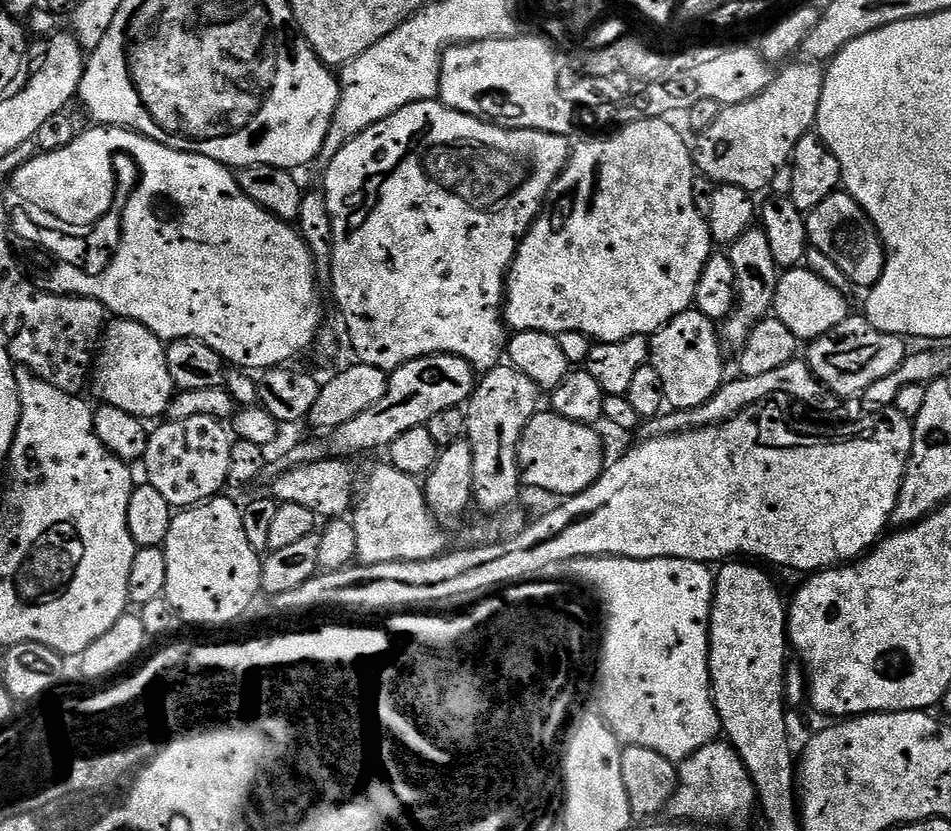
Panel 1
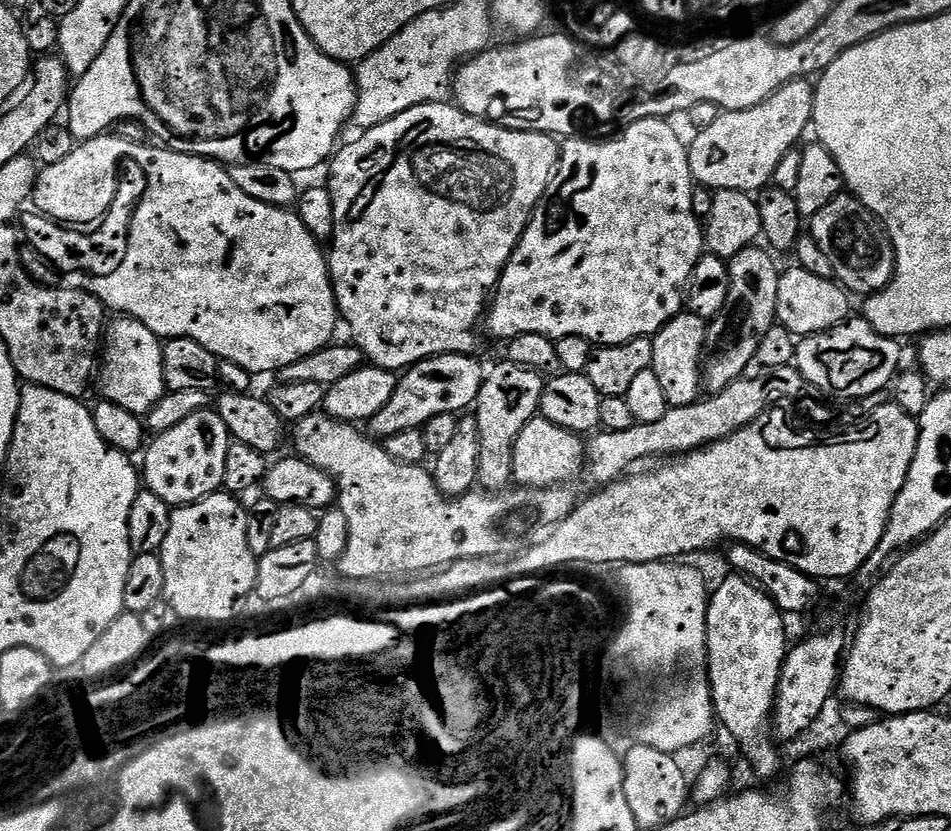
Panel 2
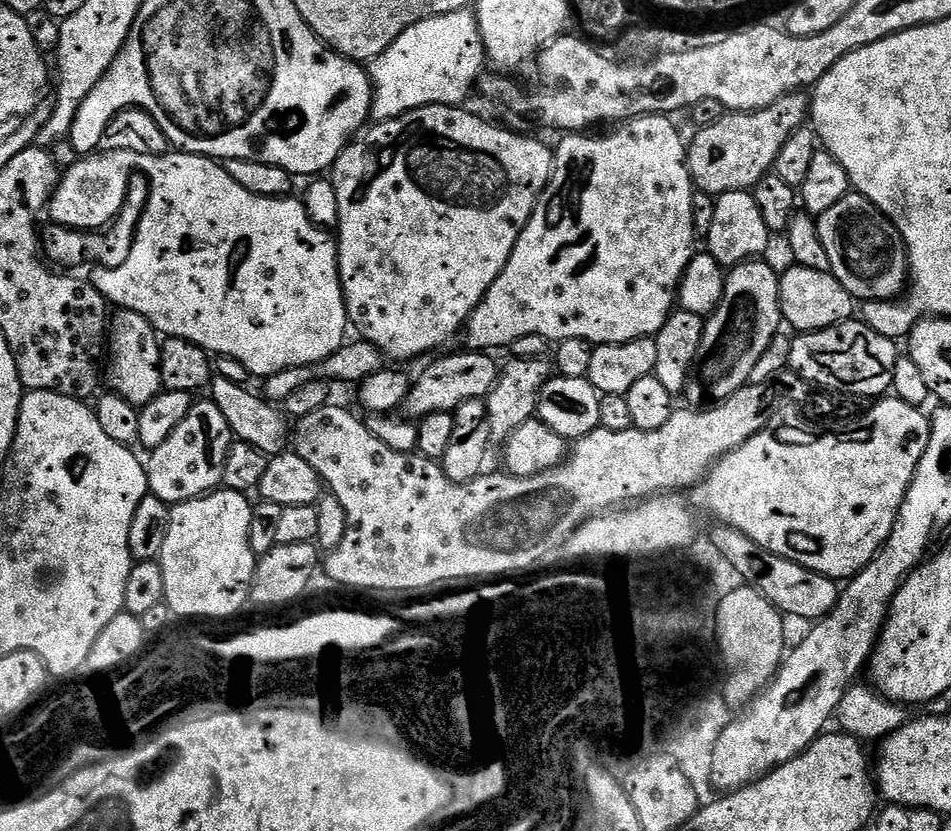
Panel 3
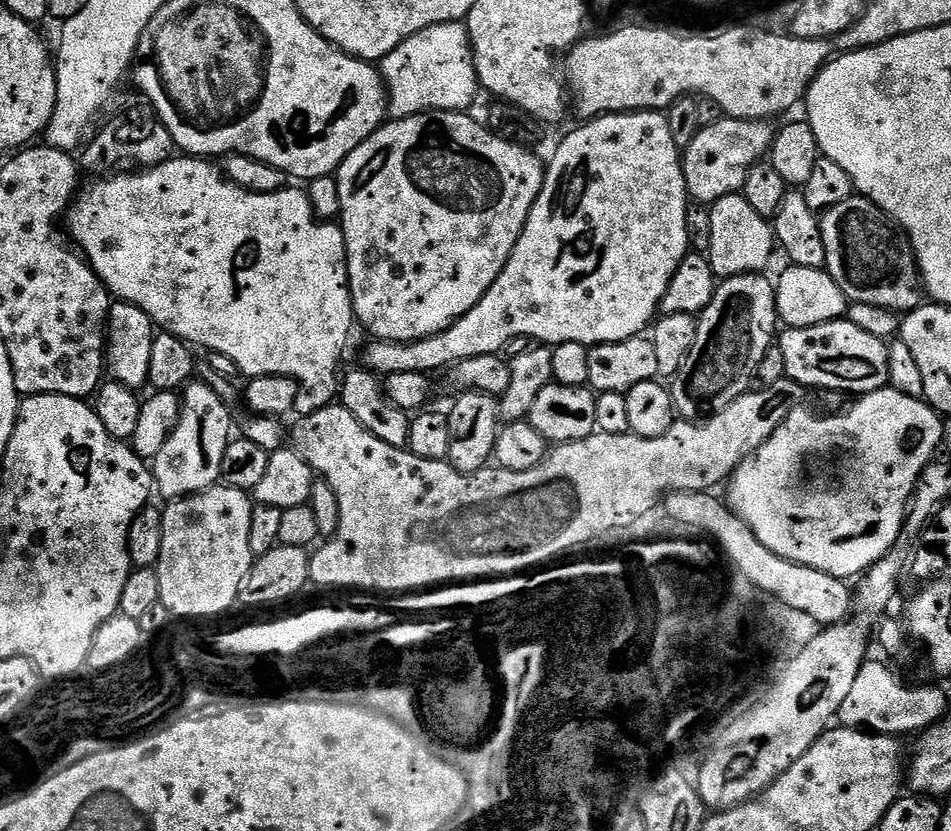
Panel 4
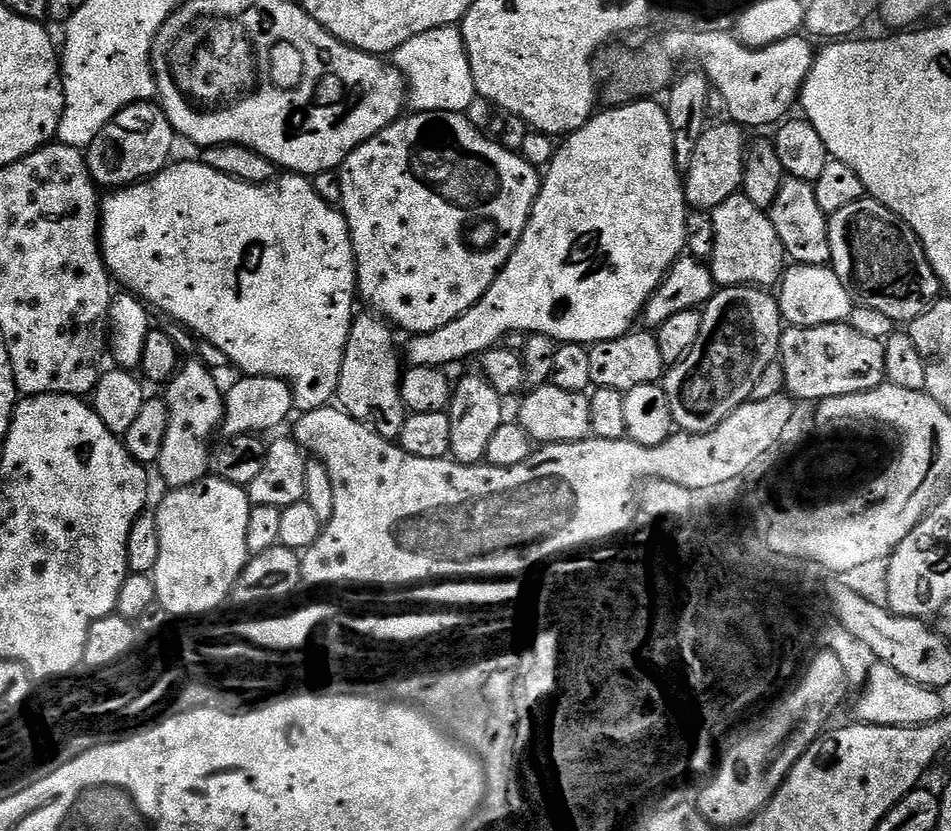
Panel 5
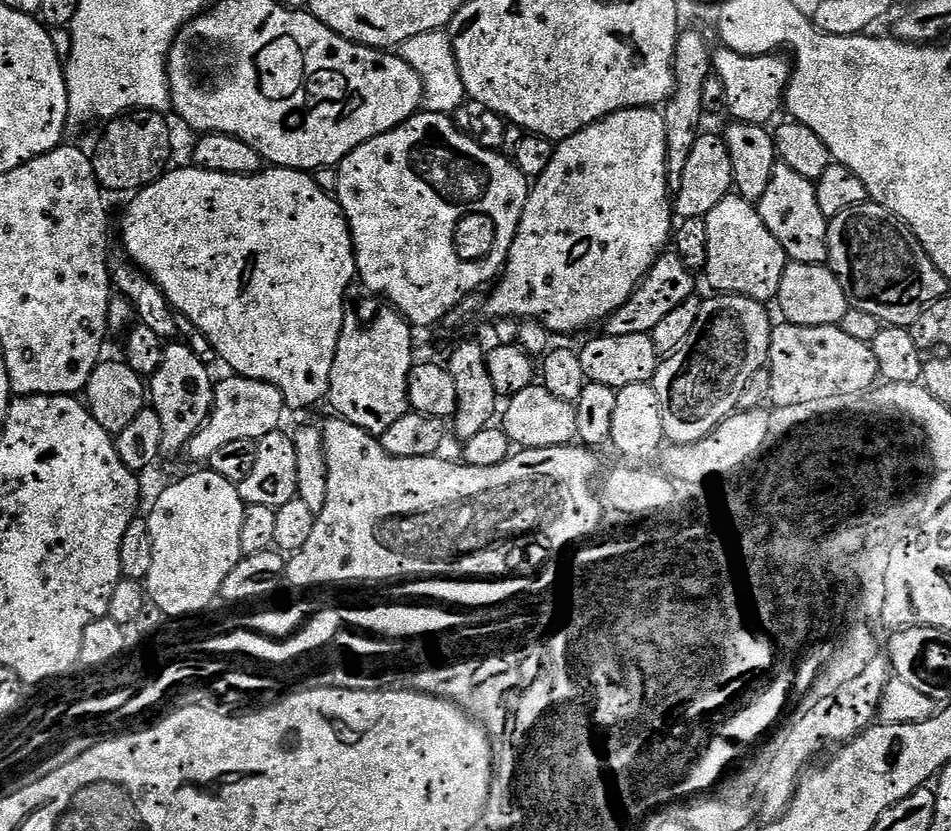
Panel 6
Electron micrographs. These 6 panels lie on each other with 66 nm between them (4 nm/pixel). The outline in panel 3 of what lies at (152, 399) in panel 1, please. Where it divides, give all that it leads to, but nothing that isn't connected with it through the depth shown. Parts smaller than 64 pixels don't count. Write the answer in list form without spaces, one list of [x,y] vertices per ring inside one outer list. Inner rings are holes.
[[[123,310],[111,317],[106,337],[106,384],[115,395],[143,408],[162,391],[160,383],[160,346],[162,340],[152,323],[142,314]]]

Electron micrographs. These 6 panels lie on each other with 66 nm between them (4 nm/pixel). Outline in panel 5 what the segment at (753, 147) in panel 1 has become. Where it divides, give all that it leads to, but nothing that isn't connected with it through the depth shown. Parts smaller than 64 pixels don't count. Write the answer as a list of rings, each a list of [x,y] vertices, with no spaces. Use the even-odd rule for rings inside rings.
[[[735,122],[716,124],[704,129],[698,146],[694,146],[694,158],[683,177],[684,198],[689,209],[711,210],[722,206],[726,198],[737,195],[744,183],[744,158],[746,155],[745,129]]]

